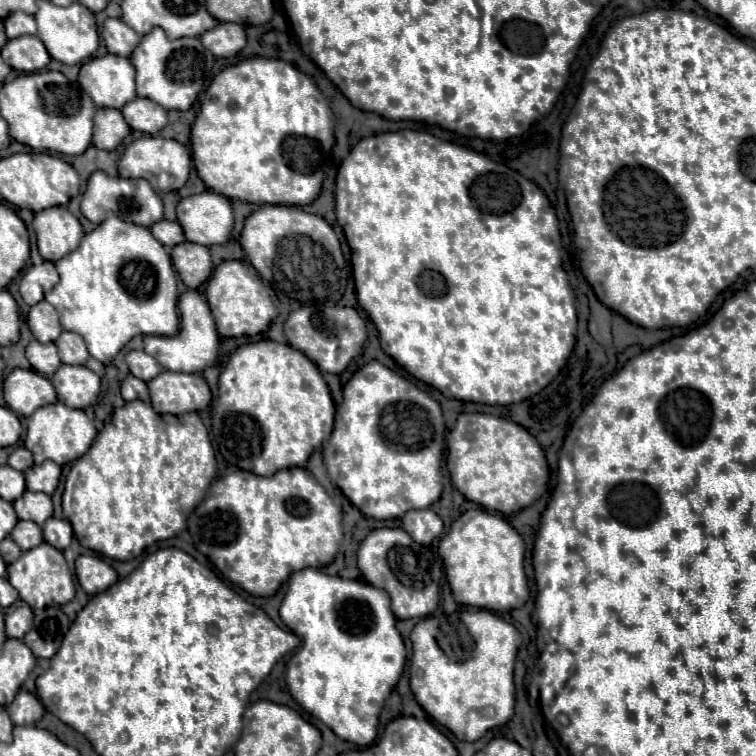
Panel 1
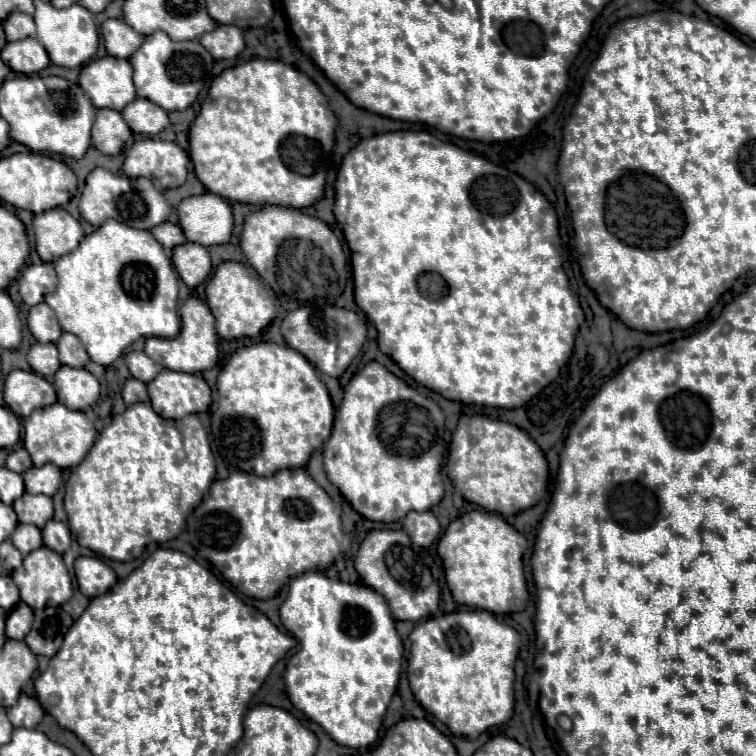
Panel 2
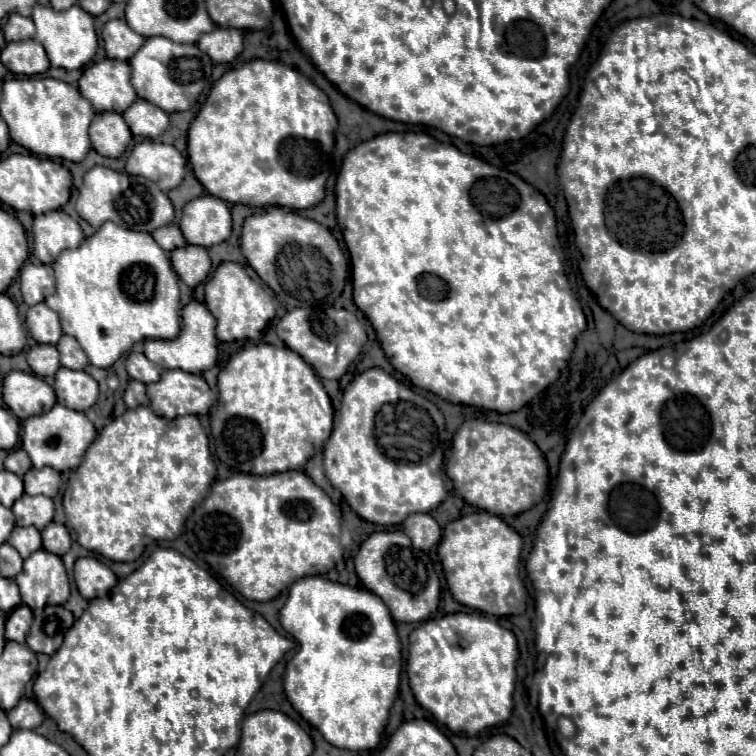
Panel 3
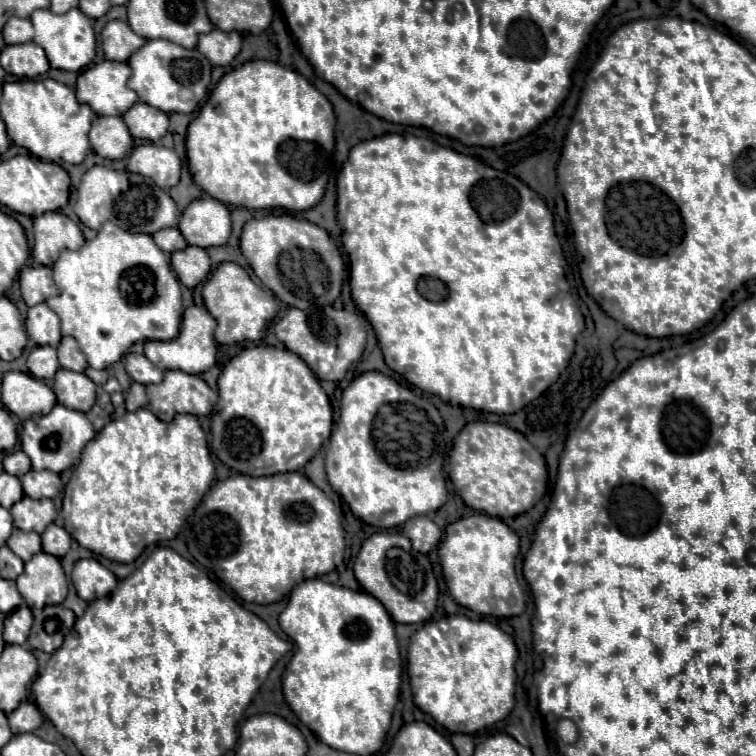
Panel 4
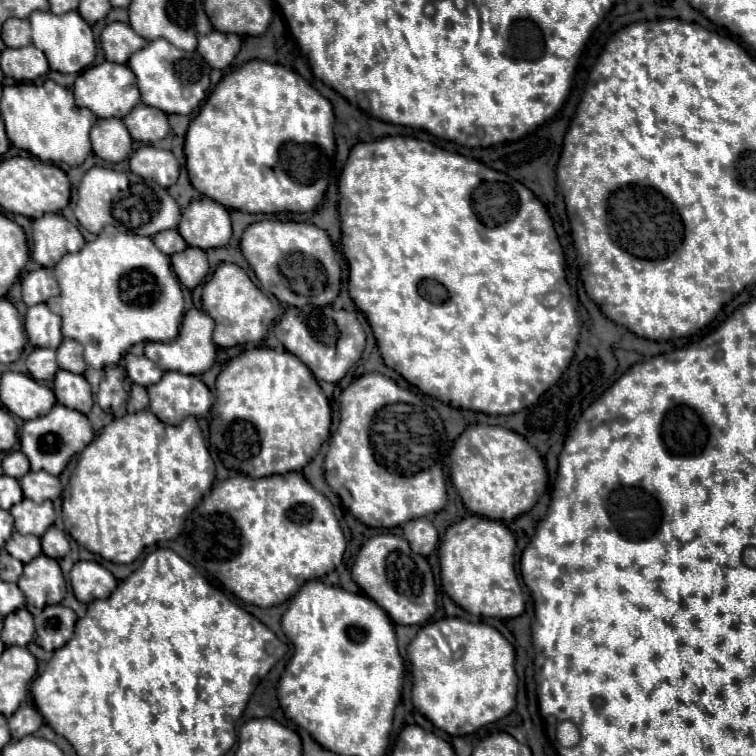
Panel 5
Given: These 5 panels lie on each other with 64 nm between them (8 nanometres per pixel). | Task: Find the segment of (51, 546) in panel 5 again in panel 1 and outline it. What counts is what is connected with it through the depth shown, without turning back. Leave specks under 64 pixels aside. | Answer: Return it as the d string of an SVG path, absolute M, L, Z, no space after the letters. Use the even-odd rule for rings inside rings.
M48 518L46 524L42 526L44 530L44 542L52 544L58 550L64 550L70 546L72 540L72 526L68 520L58 520L58 518Z

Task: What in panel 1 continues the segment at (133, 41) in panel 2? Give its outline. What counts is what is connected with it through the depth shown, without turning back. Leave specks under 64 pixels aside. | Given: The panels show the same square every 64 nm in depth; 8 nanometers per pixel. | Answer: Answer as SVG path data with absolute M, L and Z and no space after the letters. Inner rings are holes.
M108 18L102 26L102 38L106 42L106 48L110 54L128 58L136 44L140 42L140 34L136 34L128 24L124 24L120 18Z

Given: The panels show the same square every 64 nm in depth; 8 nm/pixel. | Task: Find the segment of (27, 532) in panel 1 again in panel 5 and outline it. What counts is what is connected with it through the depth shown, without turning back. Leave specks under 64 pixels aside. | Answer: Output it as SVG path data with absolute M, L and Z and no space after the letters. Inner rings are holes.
M18 532L12 534L12 538L10 538L8 544L4 546L4 550L6 550L12 558L20 560L22 564L28 564L32 558L36 558L36 556L42 554L42 552L40 552L40 538L36 538L36 536L22 536L22 534L18 534Z

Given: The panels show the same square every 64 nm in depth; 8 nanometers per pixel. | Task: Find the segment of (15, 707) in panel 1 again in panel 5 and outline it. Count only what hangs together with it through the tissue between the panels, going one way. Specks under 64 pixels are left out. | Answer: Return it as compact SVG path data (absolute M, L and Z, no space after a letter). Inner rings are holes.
M20 706L8 720L12 740L20 740L22 736L34 734L42 724L44 724L44 720L42 720L40 712L36 712L34 706Z

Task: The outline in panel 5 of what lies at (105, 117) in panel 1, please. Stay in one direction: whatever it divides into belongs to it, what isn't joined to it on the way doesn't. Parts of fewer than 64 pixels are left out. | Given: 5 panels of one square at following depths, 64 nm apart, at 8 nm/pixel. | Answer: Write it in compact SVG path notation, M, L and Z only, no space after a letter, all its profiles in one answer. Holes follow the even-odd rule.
M96 120L92 126L92 150L106 162L122 162L132 152L132 138L122 120Z

